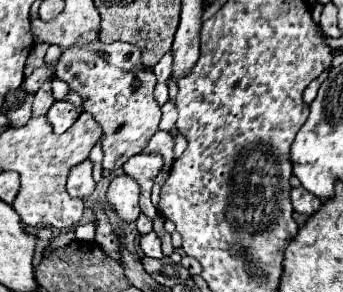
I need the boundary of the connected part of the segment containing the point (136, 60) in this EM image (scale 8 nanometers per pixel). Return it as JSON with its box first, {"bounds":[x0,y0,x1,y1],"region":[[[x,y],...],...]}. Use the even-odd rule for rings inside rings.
{"bounds":[56,33,160,171],"region":[[[84,33],[78,43],[68,47],[56,67],[56,77],[80,93],[84,111],[92,113],[102,127],[102,167],[118,171],[122,165],[144,151],[150,137],[158,131],[160,105],[154,99],[156,75],[142,65],[140,49],[130,43],[104,45],[96,33]]]}

